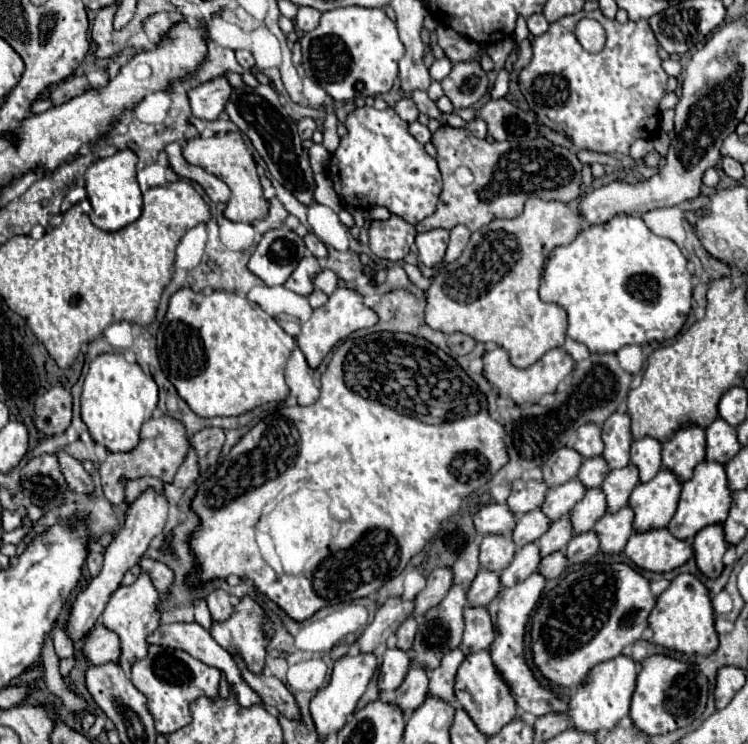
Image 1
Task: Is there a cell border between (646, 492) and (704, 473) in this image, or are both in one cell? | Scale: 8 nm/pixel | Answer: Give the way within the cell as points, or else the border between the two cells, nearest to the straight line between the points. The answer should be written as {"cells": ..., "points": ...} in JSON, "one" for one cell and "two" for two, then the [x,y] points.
{"cells":"two","points":[[667,527],[670,524],[672,517],[675,515],[675,512],[677,511],[677,506],[682,492],[683,482]]}

